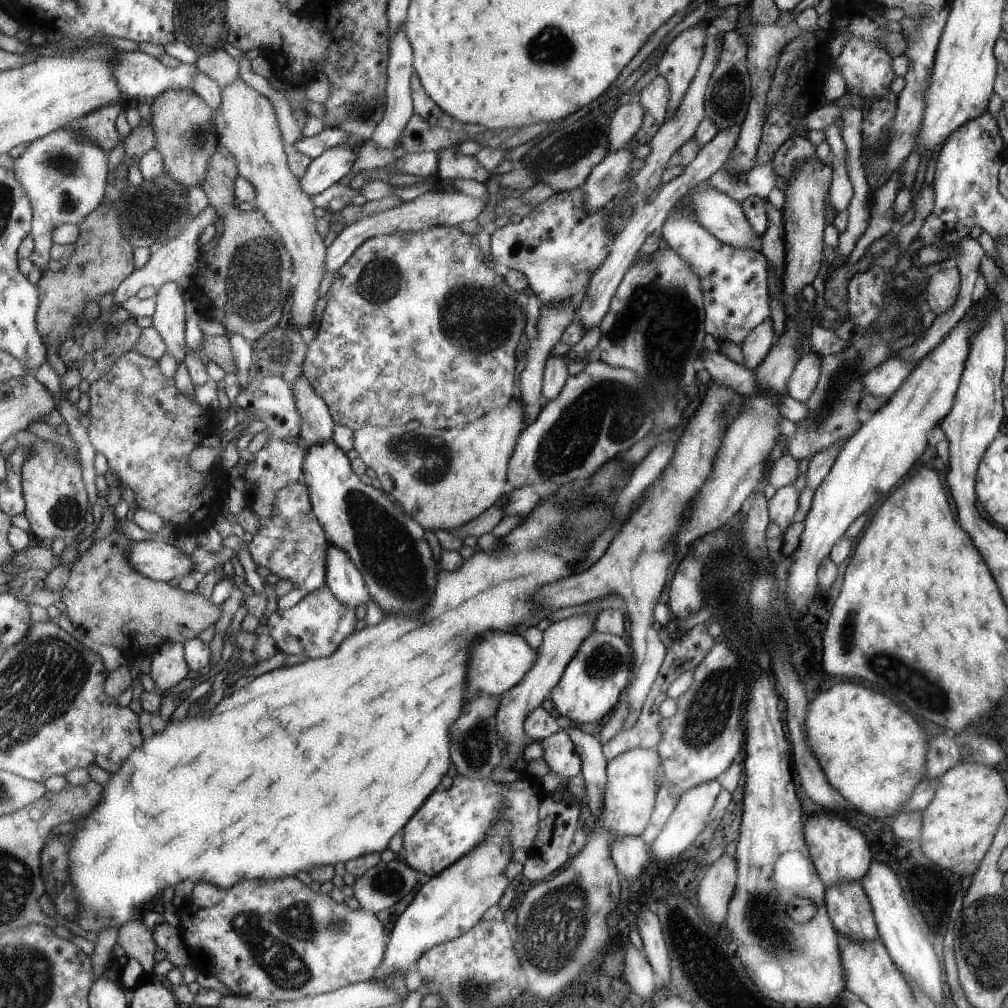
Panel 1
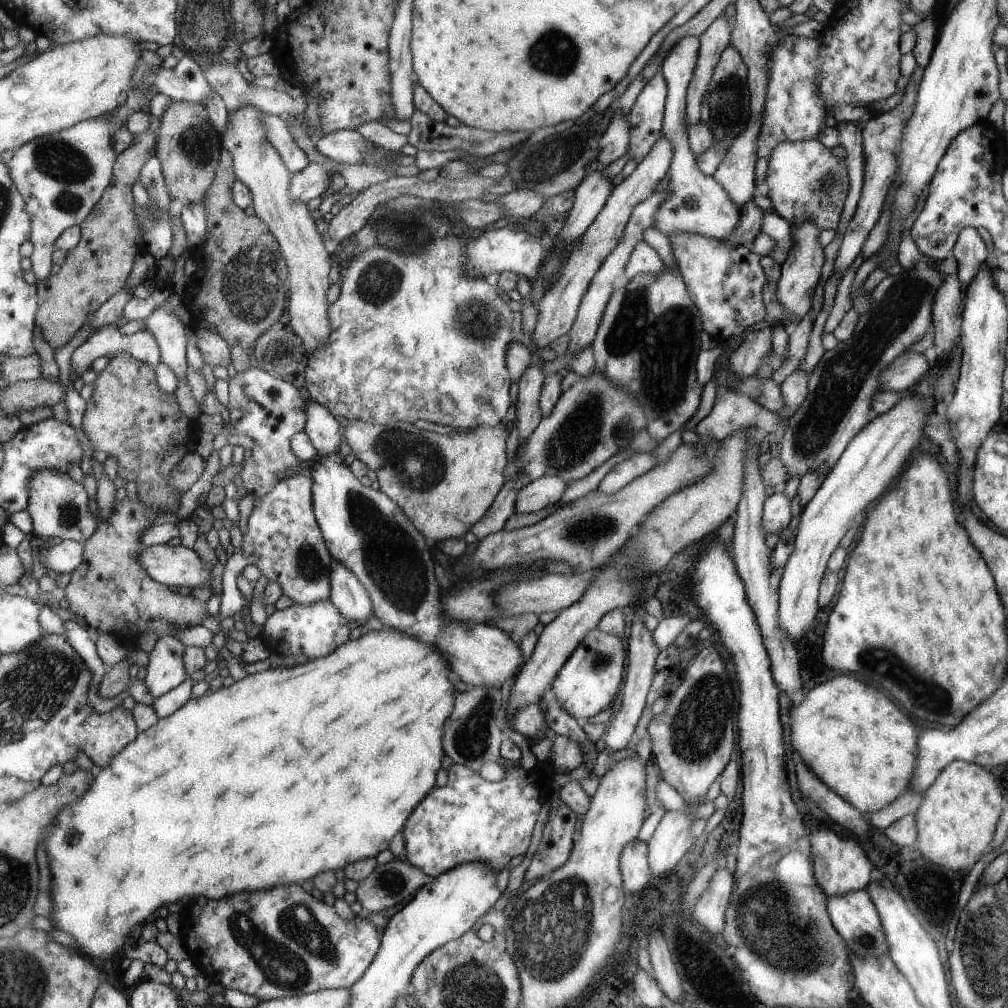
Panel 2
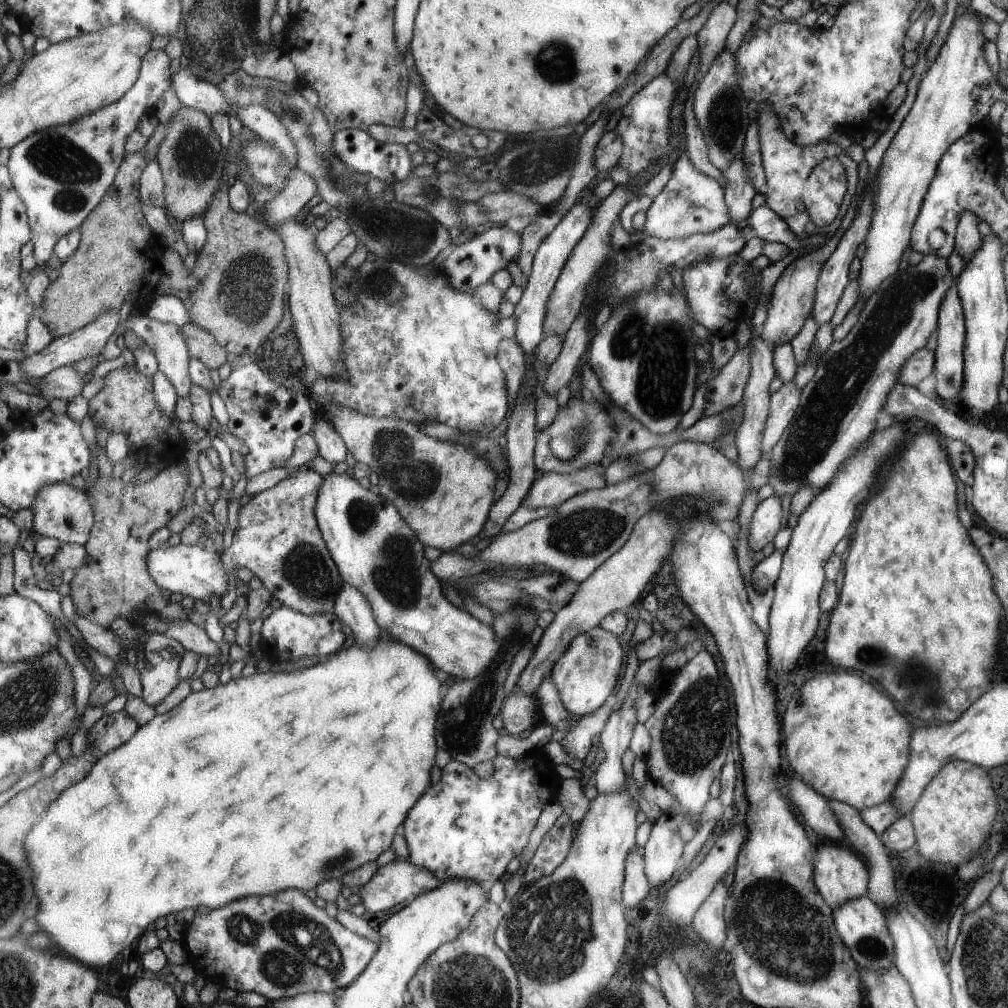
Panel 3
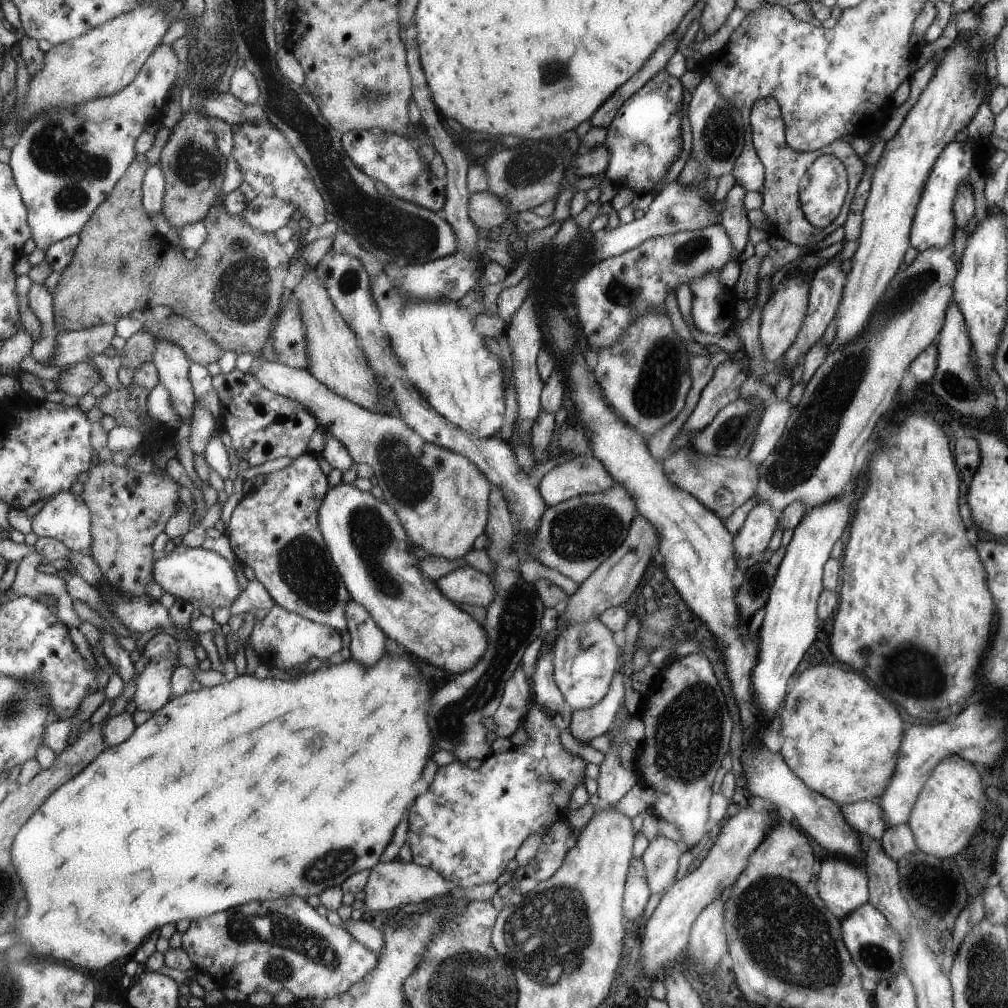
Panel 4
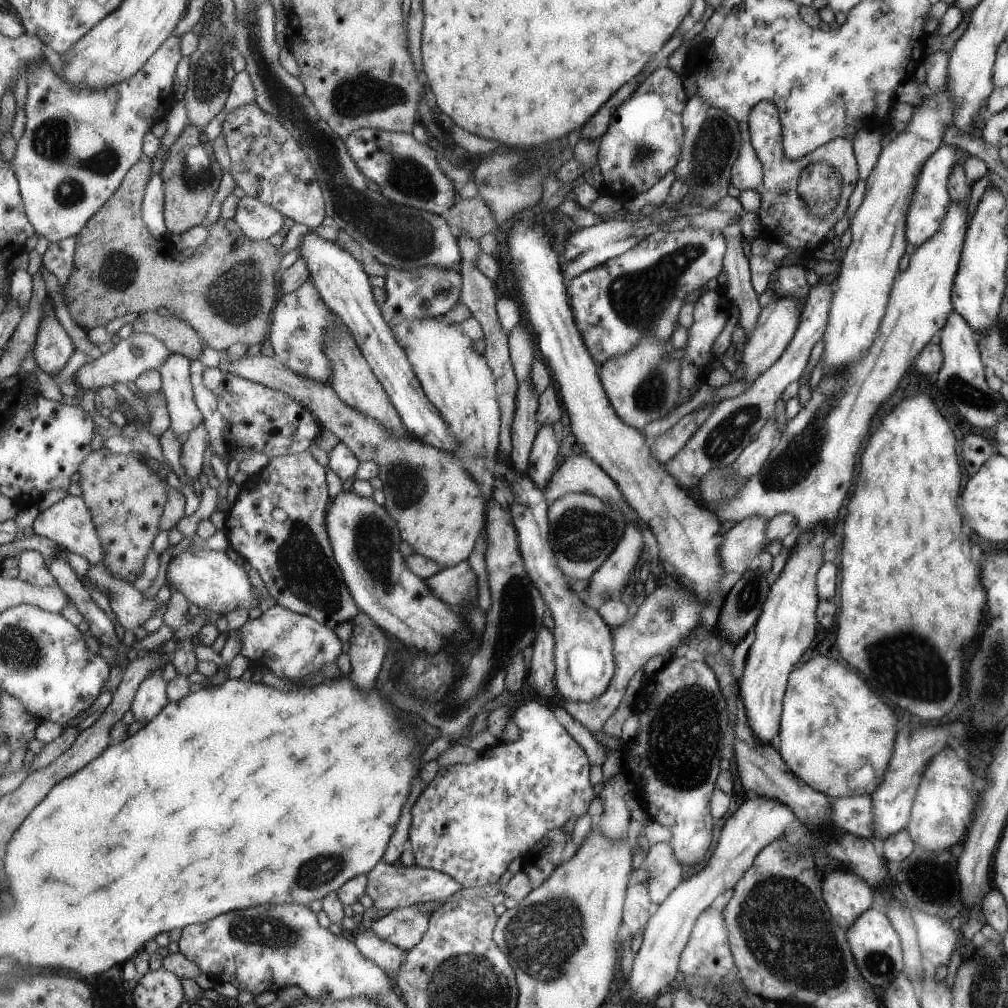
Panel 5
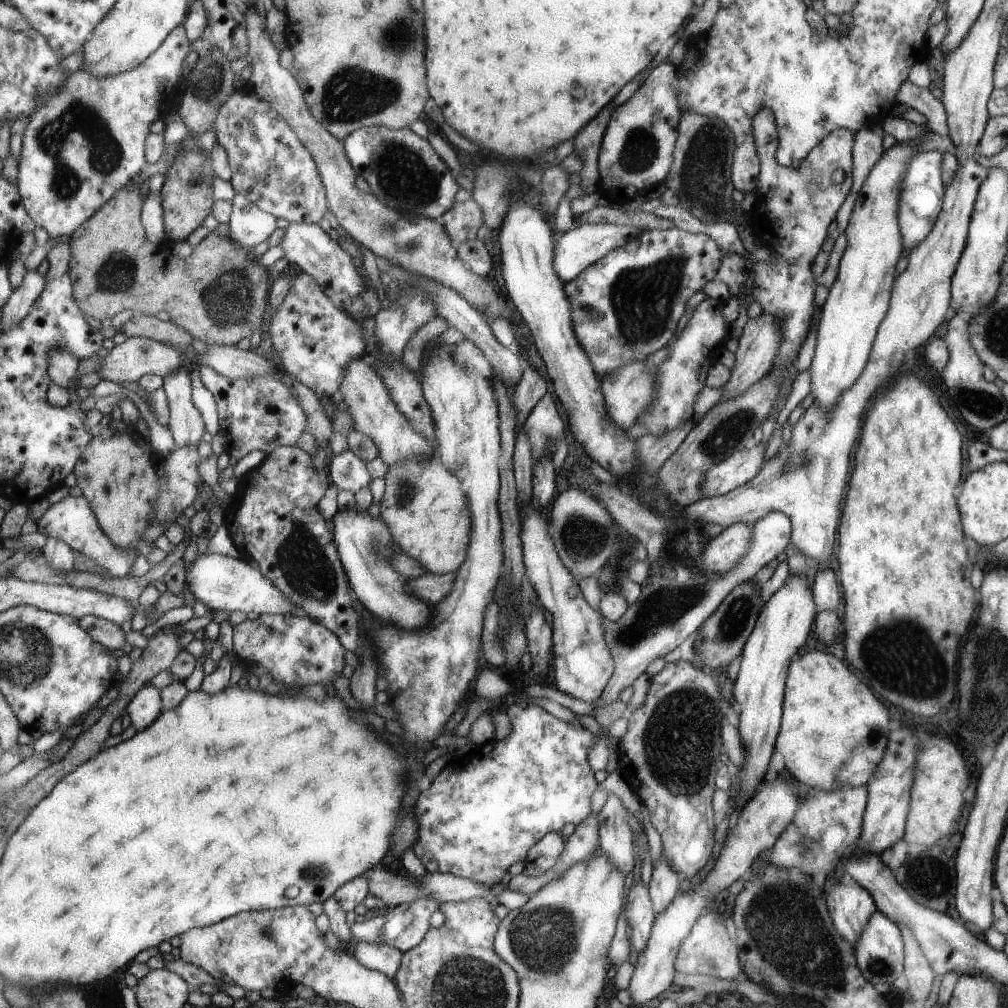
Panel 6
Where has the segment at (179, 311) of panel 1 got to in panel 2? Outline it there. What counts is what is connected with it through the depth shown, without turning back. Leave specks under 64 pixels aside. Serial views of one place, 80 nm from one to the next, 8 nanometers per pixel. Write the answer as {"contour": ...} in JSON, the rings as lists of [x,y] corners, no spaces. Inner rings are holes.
{"contour":[[[161,305],[146,318],[143,329],[150,330],[159,343],[162,362],[177,376],[177,380],[188,376],[188,332],[190,327],[183,320]]]}

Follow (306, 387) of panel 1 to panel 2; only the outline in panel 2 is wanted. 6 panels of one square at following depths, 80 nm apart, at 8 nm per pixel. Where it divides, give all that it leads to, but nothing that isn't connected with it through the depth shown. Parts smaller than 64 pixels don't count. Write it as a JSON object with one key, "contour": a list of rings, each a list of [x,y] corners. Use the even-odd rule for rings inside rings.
{"contour":[[[308,396],[307,400],[308,421],[304,431],[322,455],[332,452],[338,453],[339,446],[341,446],[341,436],[344,435],[343,426],[326,406],[316,400],[311,400]]]}

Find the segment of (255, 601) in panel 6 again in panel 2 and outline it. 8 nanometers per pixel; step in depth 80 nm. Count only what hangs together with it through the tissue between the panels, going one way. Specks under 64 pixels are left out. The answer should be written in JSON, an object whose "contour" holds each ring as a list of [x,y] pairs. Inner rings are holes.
{"contour":[[[167,543],[143,547],[138,559],[151,578],[167,587],[208,585],[211,568],[193,548]]]}

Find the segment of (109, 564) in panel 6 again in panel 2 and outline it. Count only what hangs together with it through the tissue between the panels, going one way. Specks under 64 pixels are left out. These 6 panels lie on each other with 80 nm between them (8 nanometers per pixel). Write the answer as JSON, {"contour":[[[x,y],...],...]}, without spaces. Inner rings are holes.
{"contour":[[[41,469],[30,476],[30,499],[27,511],[34,522],[34,533],[44,538],[86,543],[99,525],[98,515],[89,511],[89,494],[83,481],[73,480],[67,473]]]}

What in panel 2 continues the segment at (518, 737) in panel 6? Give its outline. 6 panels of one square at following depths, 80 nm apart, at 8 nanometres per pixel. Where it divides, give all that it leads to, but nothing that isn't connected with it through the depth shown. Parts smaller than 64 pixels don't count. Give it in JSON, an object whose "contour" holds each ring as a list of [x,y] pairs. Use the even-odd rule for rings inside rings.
{"contour":[[[503,756],[498,763],[506,770],[505,778],[498,782],[489,782],[481,778],[478,772],[457,763],[448,769],[449,779],[445,788],[434,788],[429,800],[426,797],[418,804],[403,828],[408,852],[405,860],[436,879],[444,872],[470,862],[483,863],[500,872],[509,868],[516,856],[524,855],[525,850],[529,850],[529,840],[535,832],[537,818],[551,794],[551,776],[536,768],[526,771],[520,765],[505,767],[507,760]]]}

